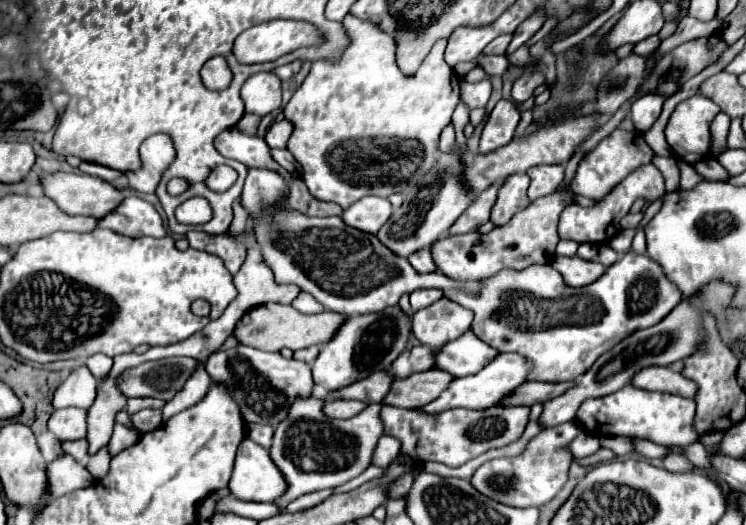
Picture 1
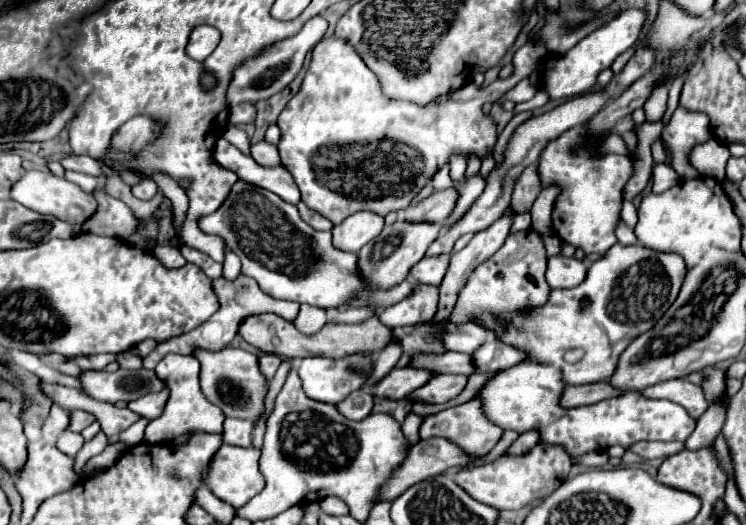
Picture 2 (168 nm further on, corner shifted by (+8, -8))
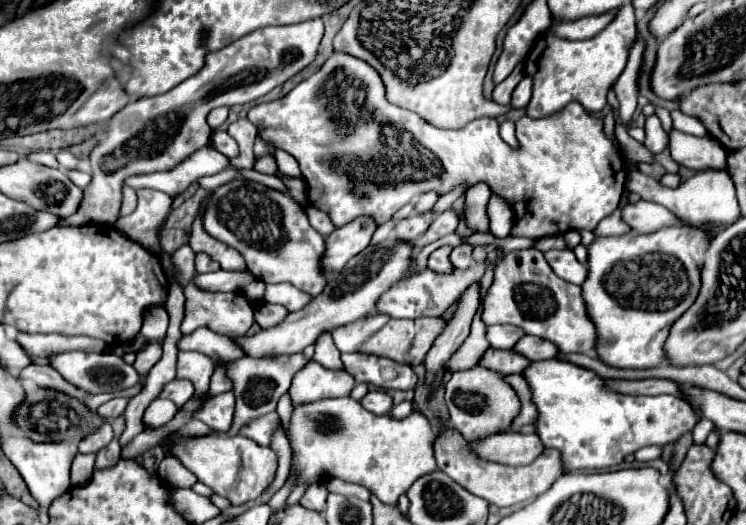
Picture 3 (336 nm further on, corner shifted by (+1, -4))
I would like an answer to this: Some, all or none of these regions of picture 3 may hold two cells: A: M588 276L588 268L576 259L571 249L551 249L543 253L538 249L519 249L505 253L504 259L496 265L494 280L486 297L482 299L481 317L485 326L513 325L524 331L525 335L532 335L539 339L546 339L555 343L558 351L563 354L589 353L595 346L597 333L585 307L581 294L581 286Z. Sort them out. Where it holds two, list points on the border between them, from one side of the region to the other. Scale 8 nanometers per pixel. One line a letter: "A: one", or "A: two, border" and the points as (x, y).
A: two, border (545, 253), (545, 260), (561, 278), (580, 286)

